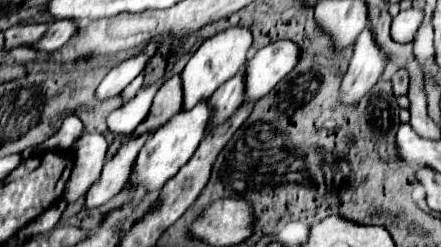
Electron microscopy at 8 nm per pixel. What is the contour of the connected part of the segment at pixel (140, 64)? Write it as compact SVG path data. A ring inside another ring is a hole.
M150 43L150 45L146 45L144 51L138 53L136 57L130 57L130 59L126 59L124 63L120 63L118 67L110 69L108 75L106 75L106 77L102 79L102 83L98 85L94 97L96 97L98 101L106 101L106 99L116 97L136 75L142 73L144 65L148 63L148 59L150 59L154 53L156 53L156 45Z

